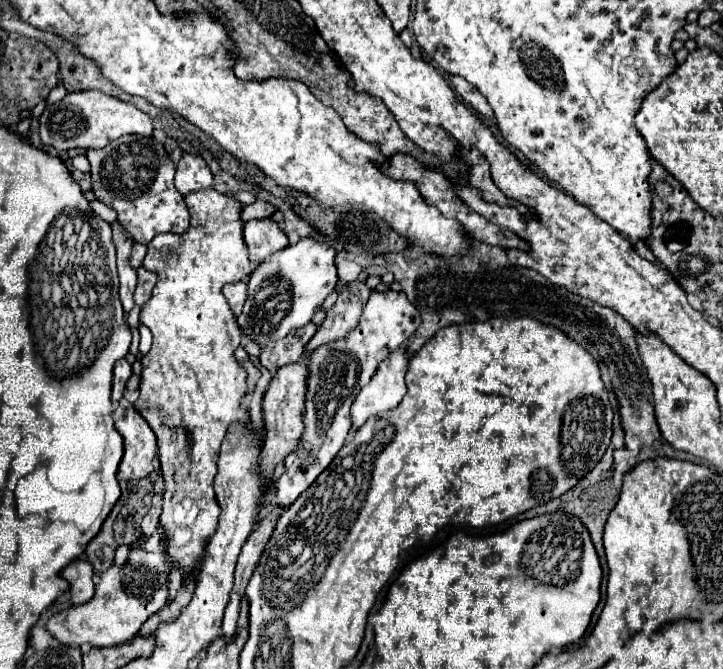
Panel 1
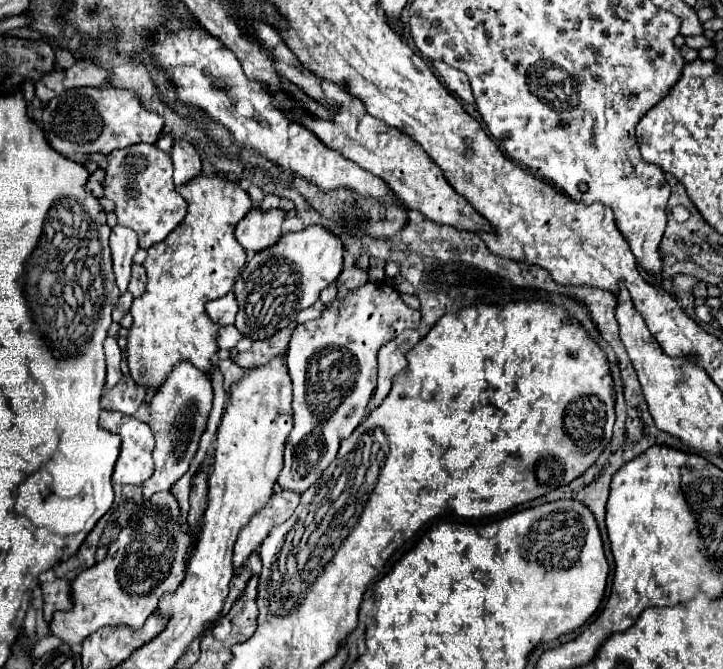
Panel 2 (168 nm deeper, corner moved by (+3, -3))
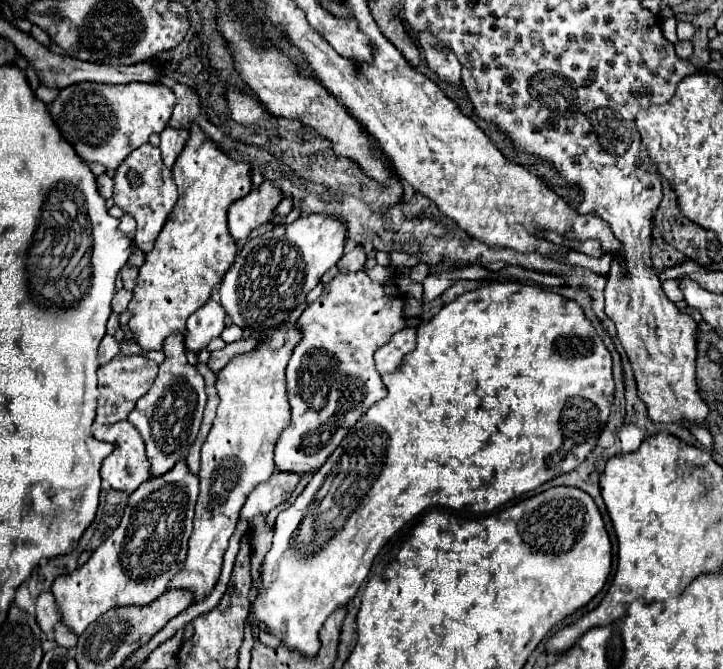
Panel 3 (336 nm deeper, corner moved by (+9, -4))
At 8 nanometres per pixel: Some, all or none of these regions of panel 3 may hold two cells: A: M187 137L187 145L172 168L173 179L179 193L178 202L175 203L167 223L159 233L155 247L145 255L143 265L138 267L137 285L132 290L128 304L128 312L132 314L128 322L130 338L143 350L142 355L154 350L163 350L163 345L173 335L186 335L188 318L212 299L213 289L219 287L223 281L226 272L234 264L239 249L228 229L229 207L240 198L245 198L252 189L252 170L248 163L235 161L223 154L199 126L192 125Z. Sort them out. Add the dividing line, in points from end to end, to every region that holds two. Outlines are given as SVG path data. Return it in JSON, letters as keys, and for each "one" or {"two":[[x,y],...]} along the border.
{"A":"one"}

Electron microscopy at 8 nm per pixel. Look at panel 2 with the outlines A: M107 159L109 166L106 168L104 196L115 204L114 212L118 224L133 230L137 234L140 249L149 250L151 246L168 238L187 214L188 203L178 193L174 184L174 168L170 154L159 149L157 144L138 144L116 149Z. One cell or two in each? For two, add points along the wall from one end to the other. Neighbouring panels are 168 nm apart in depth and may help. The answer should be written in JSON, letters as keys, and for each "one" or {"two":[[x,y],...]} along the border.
{"A":"one"}

